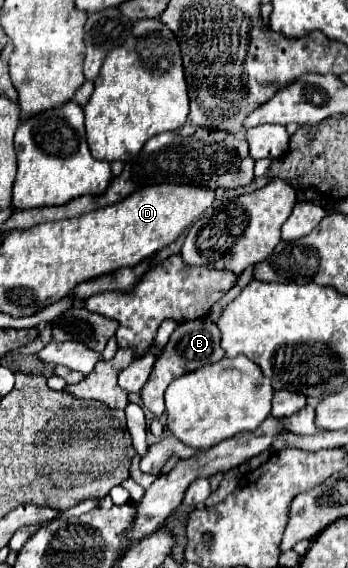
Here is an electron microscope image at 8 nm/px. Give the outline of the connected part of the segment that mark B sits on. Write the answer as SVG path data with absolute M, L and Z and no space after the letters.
M198 318L194 322L182 322L174 334L170 336L168 344L164 346L160 358L154 364L154 370L148 378L148 382L144 384L144 390L140 392L144 406L154 414L154 416L162 416L164 414L164 390L168 388L168 384L192 370L198 370L204 364L212 364L224 358L224 350L220 346L220 332L216 328L216 324L208 318Z

